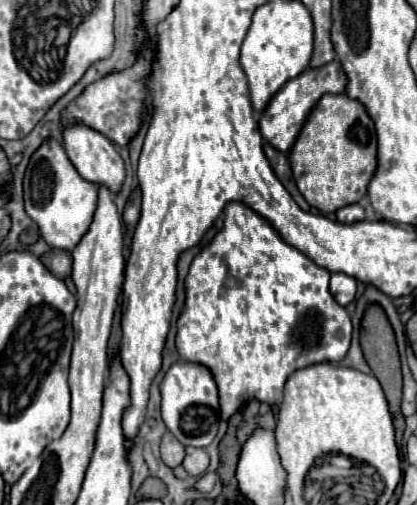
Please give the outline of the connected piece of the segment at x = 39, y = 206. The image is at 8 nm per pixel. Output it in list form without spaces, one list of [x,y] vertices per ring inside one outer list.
[[[49,137],[31,155],[23,189],[25,189],[25,211],[37,223],[43,239],[55,249],[71,251],[81,241],[81,235],[85,235],[93,219],[97,203],[97,185],[83,179],[77,173],[75,165],[69,161],[61,143]]]

